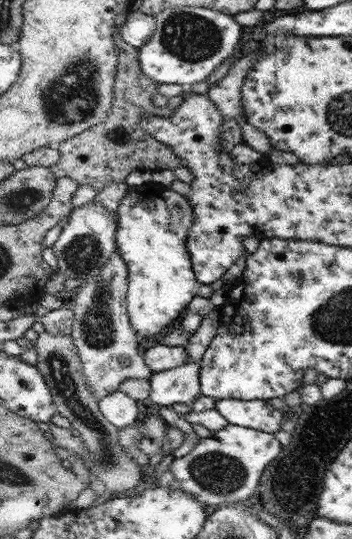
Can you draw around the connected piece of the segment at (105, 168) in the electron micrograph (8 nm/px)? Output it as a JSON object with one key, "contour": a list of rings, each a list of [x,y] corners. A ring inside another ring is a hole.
{"contour":[[[118,34],[114,41],[120,58],[117,63],[116,82],[113,85],[113,105],[106,119],[84,133],[63,141],[58,147],[61,151],[60,161],[52,169],[58,179],[73,177],[81,185],[93,185],[100,193],[110,182],[130,181],[134,169],[174,169],[186,166],[165,141],[158,141],[150,129],[146,129],[146,117],[170,117],[175,109],[154,105],[156,83],[146,77],[140,64],[140,49],[131,46]]]}

